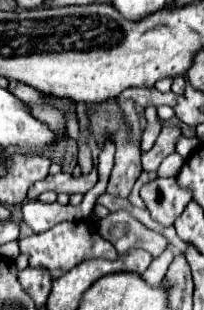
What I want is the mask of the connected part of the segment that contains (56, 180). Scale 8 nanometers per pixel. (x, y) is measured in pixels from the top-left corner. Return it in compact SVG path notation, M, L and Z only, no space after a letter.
M92 169L88 175L80 175L80 177L72 177L70 173L58 173L58 175L48 175L42 183L34 183L34 187L30 187L30 195L28 199L38 199L40 193L44 191L56 191L56 193L86 193L90 187L94 187L98 181L98 173L96 169Z

